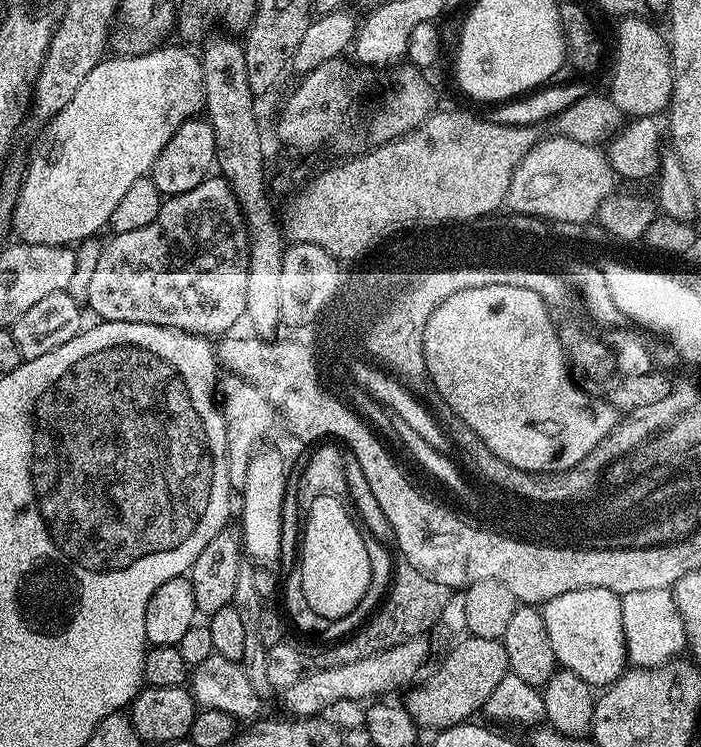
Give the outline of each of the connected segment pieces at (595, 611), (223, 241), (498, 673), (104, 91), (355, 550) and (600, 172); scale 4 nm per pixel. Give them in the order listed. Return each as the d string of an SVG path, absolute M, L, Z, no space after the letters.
M570 590L542 605L546 635L554 646L556 663L593 686L607 686L626 671L628 648L622 630L621 597L610 590Z
M209 178L203 180L194 190L186 194L167 197L161 203L158 210L158 218L150 222L150 226L142 226L142 230L130 230L129 232L115 233L107 241L102 256L98 260L98 266L91 275L90 288L86 299L88 305L97 312L100 320L113 320L114 322L138 322L139 324L149 324L150 326L166 326L174 330L192 332L196 336L207 336L209 338L220 338L231 333L232 328L239 320L245 319L246 308L246 280L248 266L248 231L245 228L244 215L240 210L240 204L232 193L232 188L228 181L223 178Z
M471 634L460 639L464 638L453 646L452 653L445 658L440 669L425 684L417 683L417 688L402 700L404 709L409 712L417 729L453 728L471 721L475 717L472 715L483 709L486 698L494 694L498 682L508 675L508 655L500 640L478 638Z
M157 46L152 51L140 55L113 54L114 56L109 55L100 60L98 66L94 66L94 70L90 70L90 74L86 74L86 79L78 85L78 91L75 92L74 98L70 98L70 102L66 102L66 106L62 106L62 110L56 119L51 121L50 126L45 127L48 129L45 130L44 137L40 140L40 149L33 154L28 168L23 169L24 181L20 184L18 202L14 206L14 214L12 215L12 232L15 235L20 235L17 237L23 243L37 244L38 246L58 246L59 244L76 246L84 239L103 233L108 228L110 214L114 214L114 209L118 207L118 201L126 195L126 189L133 182L138 182L138 178L151 173L158 154L162 154L166 142L170 142L170 138L178 130L178 126L182 126L182 122L193 119L203 109L204 87L202 86L202 66L199 55L195 51L193 53L187 52L184 48L164 47Z
M338 496L314 498L314 502L306 508L308 517L305 515L302 520L302 543L298 548L298 575L302 578L302 594L306 594L306 602L310 602L312 609L329 622L341 620L350 614L370 586L370 559L366 554L364 540L366 536L361 525L354 519L349 505L344 505L344 502Z
M559 134L553 135L554 138L550 138L546 141L544 139L539 141L535 147L531 149L524 156L523 162L516 168L514 174L511 178L511 184L507 190L507 198L505 200L505 205L507 209L514 214L517 215L526 215L526 216L539 216L541 219L549 219L555 220L557 223L566 223L569 224L570 222L589 222L595 216L594 214L599 210L600 206L611 197L611 194L615 191L614 186L618 184L618 177L613 170L613 167L610 166L609 160L607 155L595 145L574 142L573 139L567 139L565 136L561 136Z

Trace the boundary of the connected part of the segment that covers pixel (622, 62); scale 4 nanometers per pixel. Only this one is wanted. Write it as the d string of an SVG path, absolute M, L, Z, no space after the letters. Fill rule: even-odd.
M629 14L616 28L616 69L612 72L610 95L625 117L659 117L672 103L672 53L669 41L640 14Z

